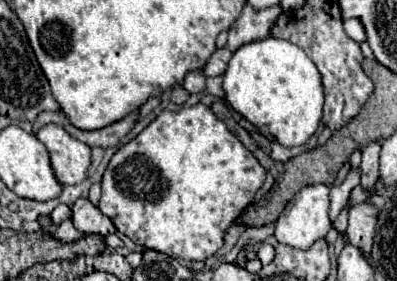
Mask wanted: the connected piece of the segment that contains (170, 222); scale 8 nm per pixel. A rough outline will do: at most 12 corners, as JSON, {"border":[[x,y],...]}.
{"border":[[206,104],[102,176],[132,242],[206,260],[266,170]]}

